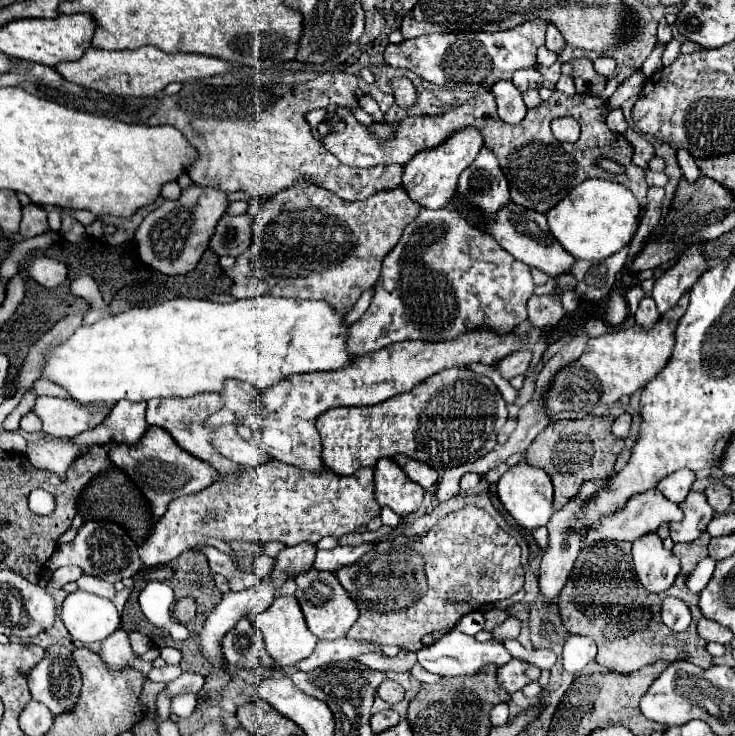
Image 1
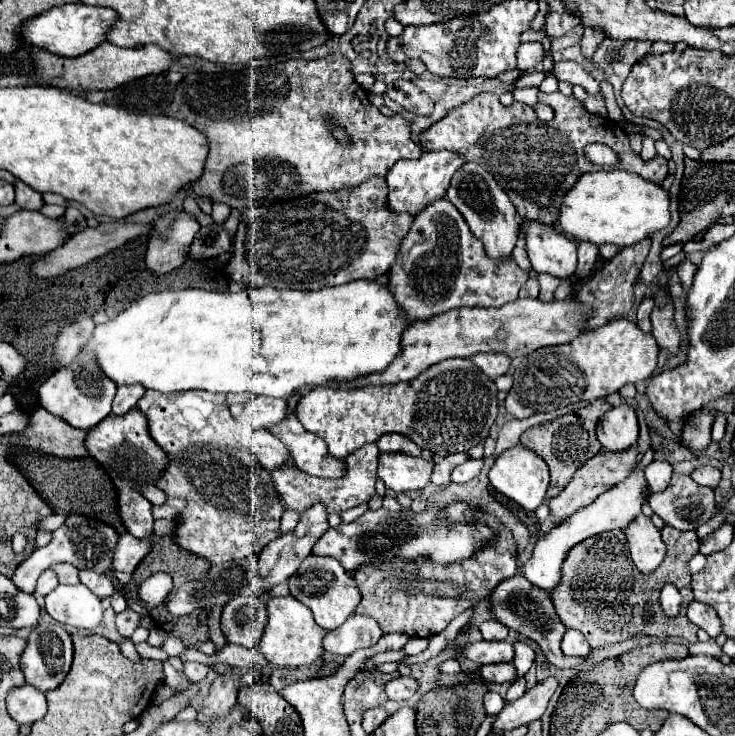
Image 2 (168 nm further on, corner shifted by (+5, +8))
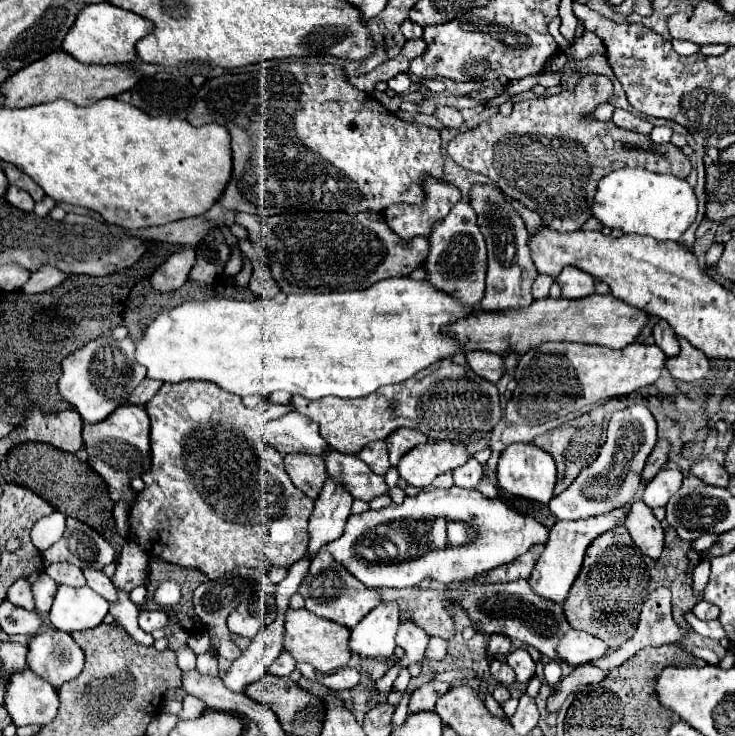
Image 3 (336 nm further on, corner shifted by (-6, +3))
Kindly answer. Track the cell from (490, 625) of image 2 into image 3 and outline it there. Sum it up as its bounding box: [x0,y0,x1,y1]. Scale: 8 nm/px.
[486,635,510,657]

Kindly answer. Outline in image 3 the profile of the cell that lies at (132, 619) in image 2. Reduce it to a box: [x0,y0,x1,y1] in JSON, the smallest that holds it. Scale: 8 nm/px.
[140,611,168,633]

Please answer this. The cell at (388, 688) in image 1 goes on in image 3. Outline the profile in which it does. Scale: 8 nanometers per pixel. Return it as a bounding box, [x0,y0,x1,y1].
[408,681,450,713]

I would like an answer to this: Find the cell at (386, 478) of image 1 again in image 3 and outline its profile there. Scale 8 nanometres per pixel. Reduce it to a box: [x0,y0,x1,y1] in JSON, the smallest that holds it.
[398,441,468,489]

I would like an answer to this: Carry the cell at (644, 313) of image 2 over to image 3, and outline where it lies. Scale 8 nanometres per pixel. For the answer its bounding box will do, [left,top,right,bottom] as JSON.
[654,319,680,357]

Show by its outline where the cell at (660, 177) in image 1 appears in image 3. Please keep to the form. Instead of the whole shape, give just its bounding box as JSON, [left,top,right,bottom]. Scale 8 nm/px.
[650,125,672,145]

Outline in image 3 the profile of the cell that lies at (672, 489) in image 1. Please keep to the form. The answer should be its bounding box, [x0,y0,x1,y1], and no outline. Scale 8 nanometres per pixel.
[642,469,682,507]

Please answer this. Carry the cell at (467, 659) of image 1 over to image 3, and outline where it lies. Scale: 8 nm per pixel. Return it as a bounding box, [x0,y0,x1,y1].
[506,649,536,683]

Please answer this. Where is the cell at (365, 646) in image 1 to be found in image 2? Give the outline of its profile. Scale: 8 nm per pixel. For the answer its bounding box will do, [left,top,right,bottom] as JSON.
[323,614,381,656]

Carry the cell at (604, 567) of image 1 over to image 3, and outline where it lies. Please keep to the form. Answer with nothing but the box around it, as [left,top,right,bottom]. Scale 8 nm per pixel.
[562,525,698,645]

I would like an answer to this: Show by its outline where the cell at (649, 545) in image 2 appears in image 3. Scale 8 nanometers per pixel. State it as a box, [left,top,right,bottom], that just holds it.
[624,501,664,559]

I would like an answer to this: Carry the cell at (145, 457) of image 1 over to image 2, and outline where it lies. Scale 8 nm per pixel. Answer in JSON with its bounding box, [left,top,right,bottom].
[85,408,169,538]

